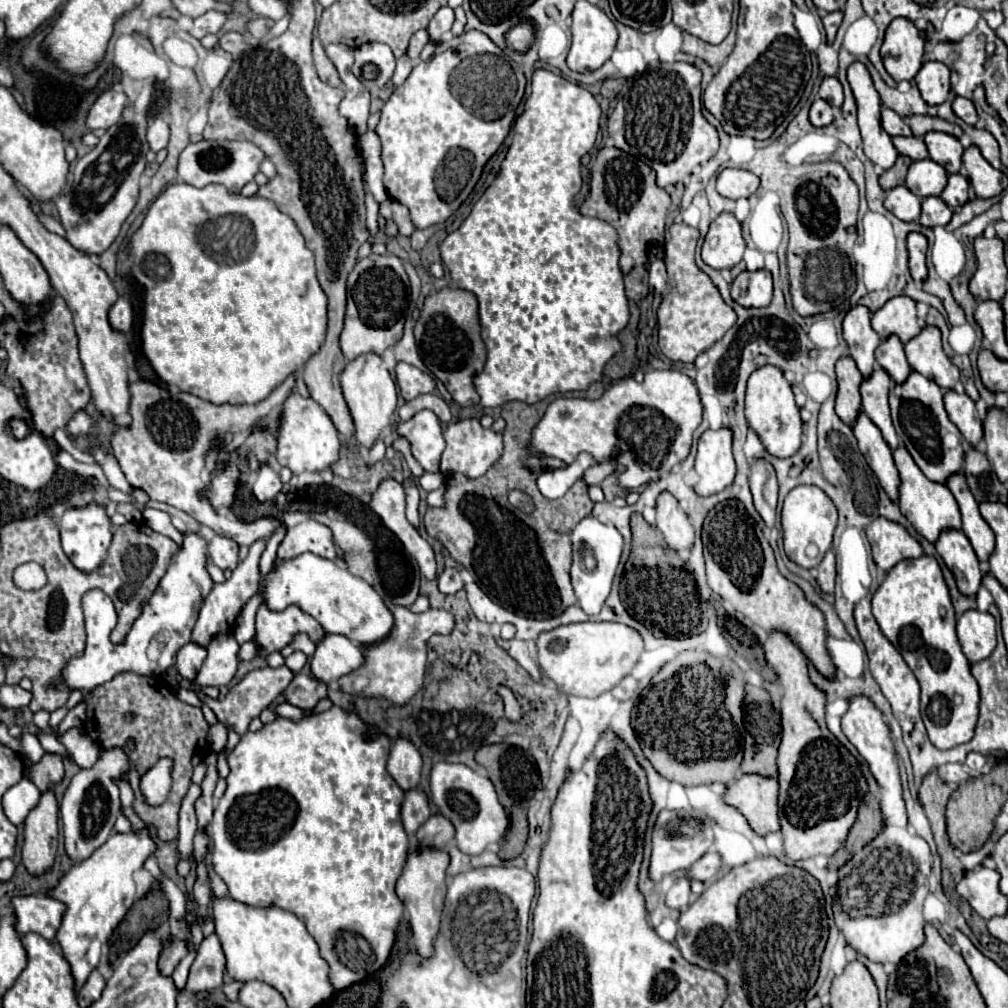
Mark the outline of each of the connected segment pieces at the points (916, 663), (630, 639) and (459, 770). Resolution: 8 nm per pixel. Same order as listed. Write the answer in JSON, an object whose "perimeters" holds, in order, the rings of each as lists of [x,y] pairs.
{"perimeters":[[[[923,555],[897,563],[873,595],[873,617],[921,685],[921,717],[929,741],[937,749],[971,741],[979,711],[979,687],[961,651],[955,633],[957,619],[935,557]]],[[[573,623],[541,633],[537,639],[537,663],[541,673],[575,697],[597,697],[613,689],[643,653],[641,635],[621,623]]],[[[439,761],[431,767],[429,799],[443,817],[449,817],[455,827],[457,847],[467,855],[483,853],[489,843],[497,843],[507,831],[509,821],[497,799],[493,783],[489,781],[489,777],[469,769],[463,763]]]]}

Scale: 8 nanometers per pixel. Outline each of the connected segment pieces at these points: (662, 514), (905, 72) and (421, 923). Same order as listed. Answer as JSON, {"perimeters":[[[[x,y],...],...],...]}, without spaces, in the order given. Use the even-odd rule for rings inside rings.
{"perimeters":[[[[661,493],[657,499],[657,529],[663,533],[667,545],[675,551],[691,551],[695,533],[679,507],[677,499],[669,493]]],[[[893,19],[885,31],[881,59],[887,73],[899,81],[911,81],[923,65],[923,47],[919,29],[909,19]]],[[[429,849],[421,851],[421,853],[411,851],[411,855],[407,857],[407,865],[395,885],[395,893],[409,913],[409,925],[411,925],[411,933],[413,933],[409,949],[423,959],[433,957],[433,945],[435,945],[435,937],[439,933],[443,899],[445,899],[445,891],[447,891],[447,885],[445,885],[447,865],[449,865],[449,855],[443,851],[429,851]]]]}

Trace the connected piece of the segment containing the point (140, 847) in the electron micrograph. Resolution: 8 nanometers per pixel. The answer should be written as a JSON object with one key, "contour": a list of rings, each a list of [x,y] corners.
{"contour":[[[147,831],[113,833],[85,863],[77,863],[65,873],[55,887],[47,891],[47,897],[57,899],[65,905],[61,927],[55,935],[55,947],[61,949],[63,957],[71,967],[75,991],[83,987],[89,973],[99,965],[101,947],[109,941],[117,925],[123,921],[127,911],[135,903],[135,881],[133,873],[143,867],[143,861],[153,853],[155,845]]]}

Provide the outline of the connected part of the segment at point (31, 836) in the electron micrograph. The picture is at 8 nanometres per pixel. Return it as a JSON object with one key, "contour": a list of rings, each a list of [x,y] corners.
{"contour":[[[53,791],[41,795],[39,805],[25,819],[25,845],[23,845],[23,865],[25,869],[39,877],[47,873],[57,855],[57,801]]]}

